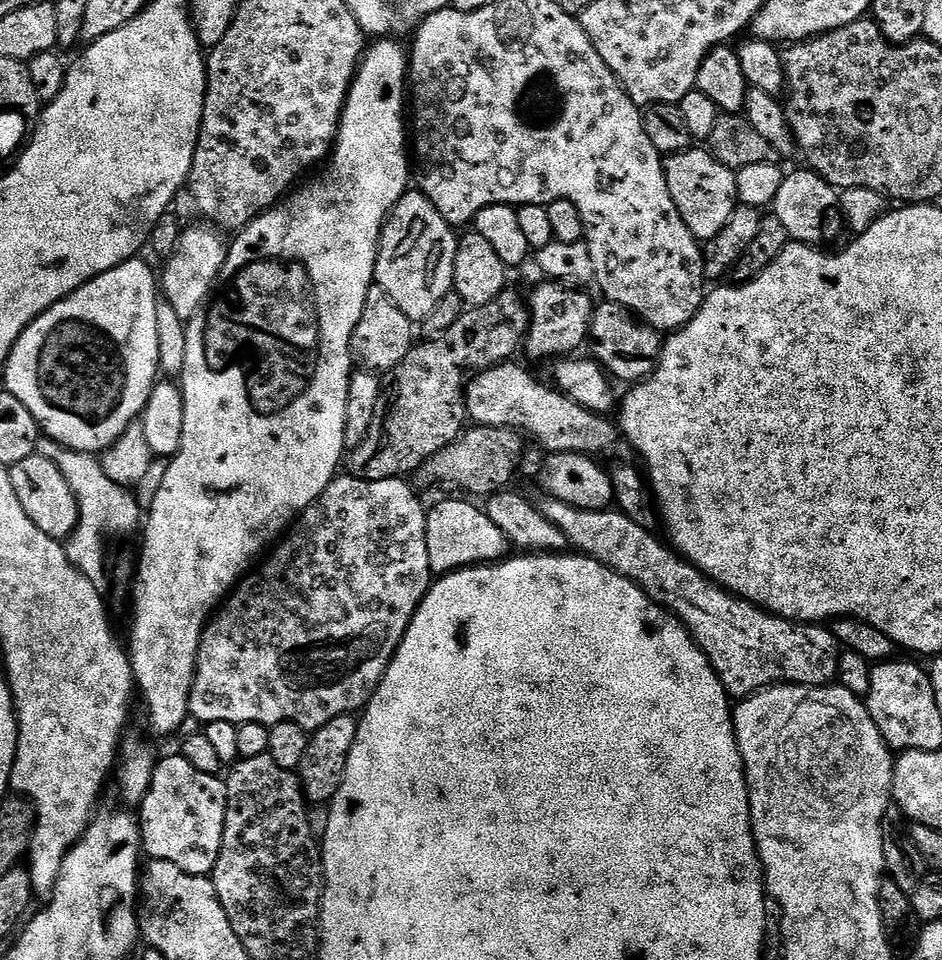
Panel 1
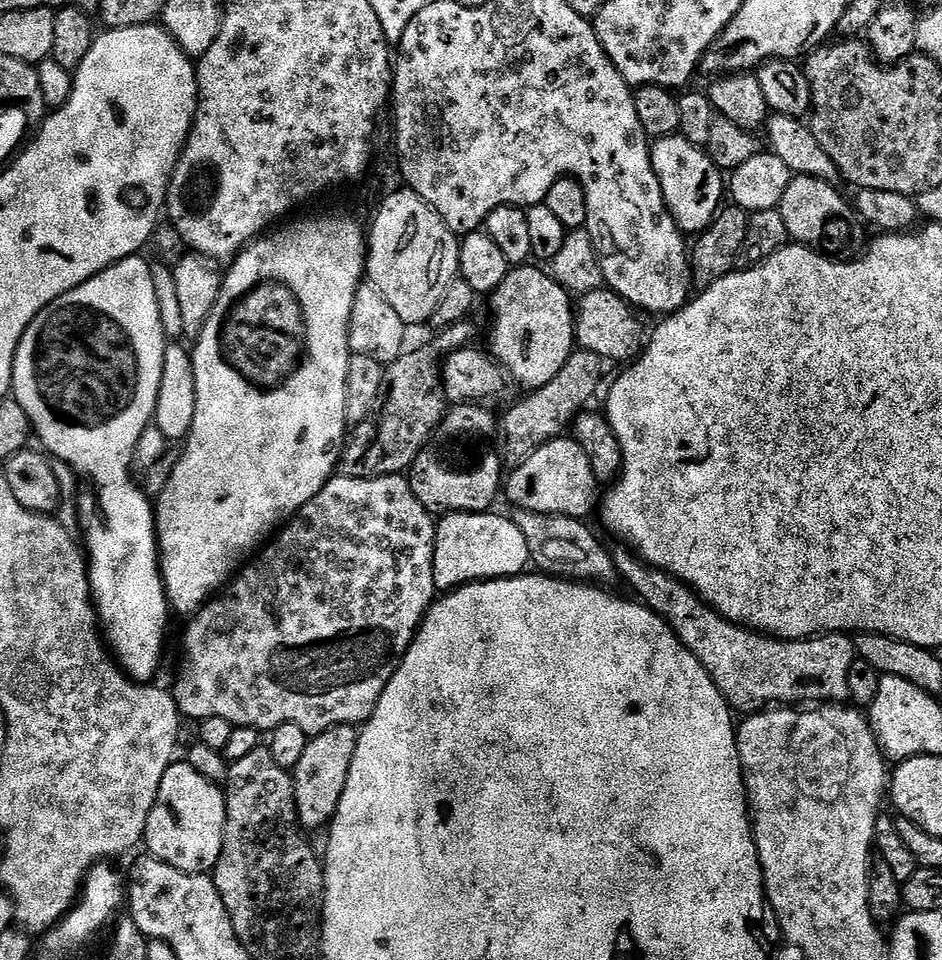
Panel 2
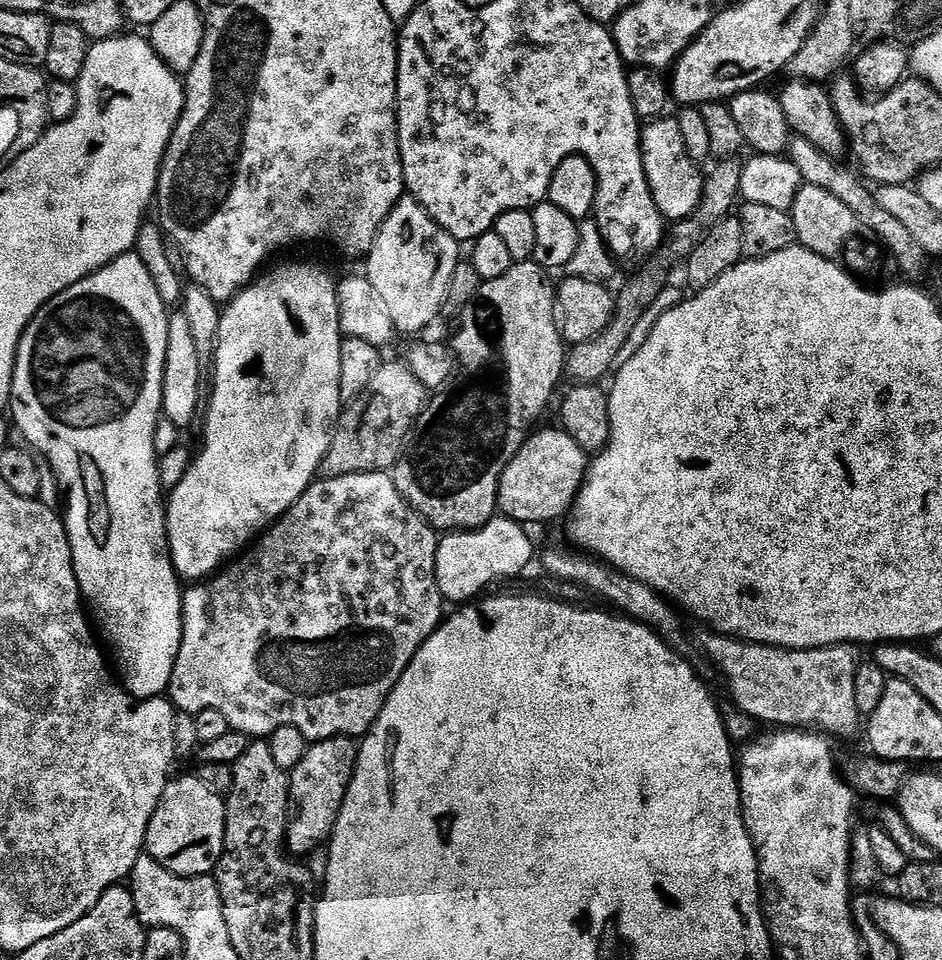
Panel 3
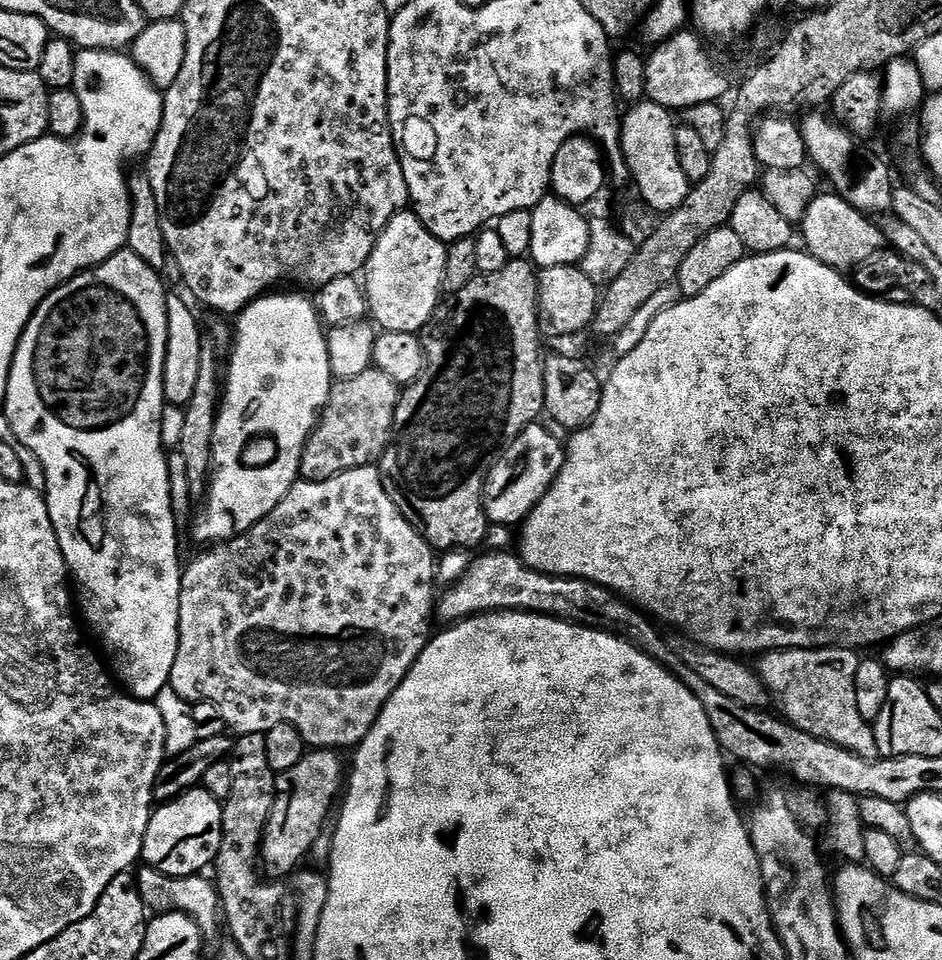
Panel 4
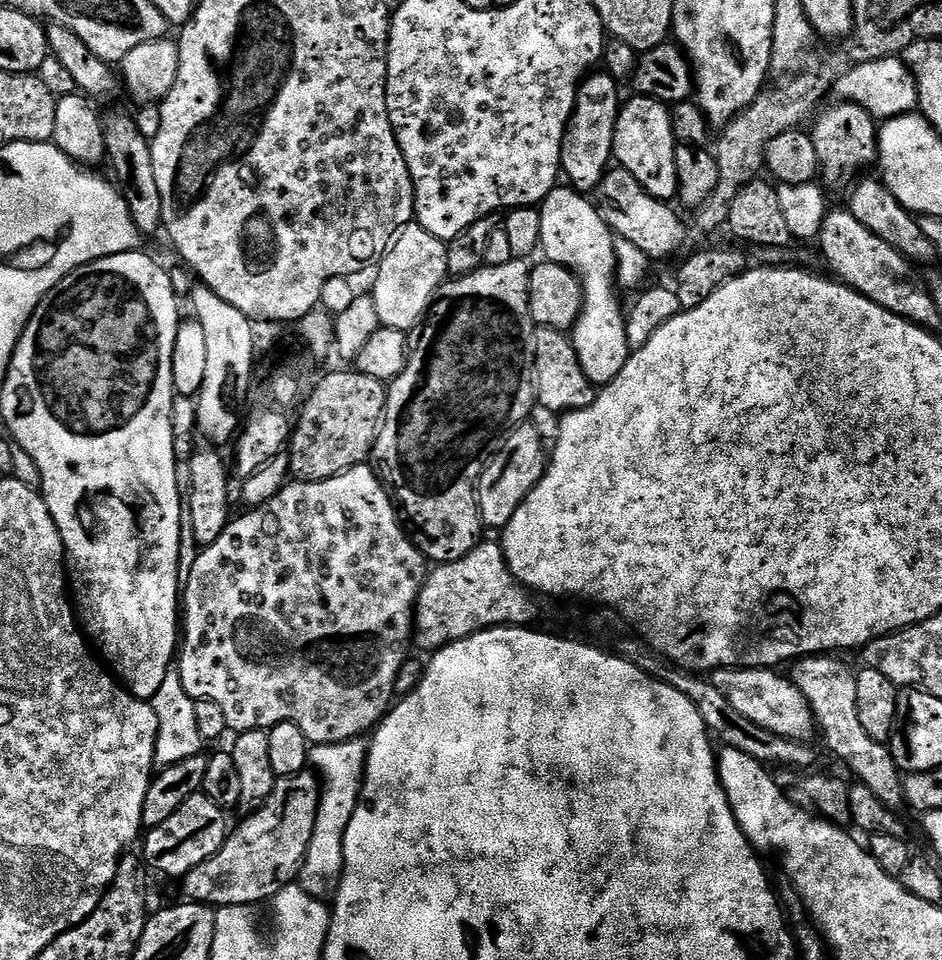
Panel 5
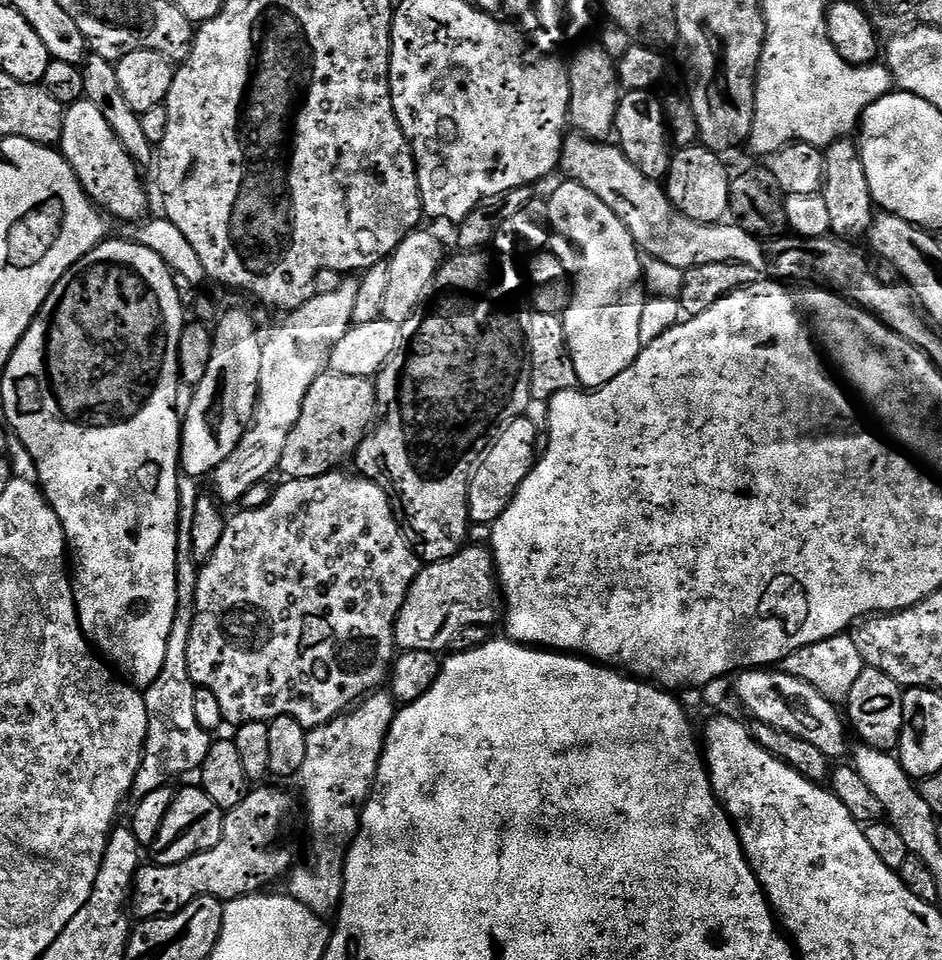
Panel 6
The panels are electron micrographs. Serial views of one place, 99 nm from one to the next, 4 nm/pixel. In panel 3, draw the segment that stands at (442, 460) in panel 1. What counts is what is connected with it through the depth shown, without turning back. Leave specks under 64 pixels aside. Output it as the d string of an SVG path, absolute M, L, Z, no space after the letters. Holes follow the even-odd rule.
M656 262L641 267L637 272L640 273L637 276L630 277L621 286L620 292L618 288L615 293L616 309L606 326L606 330L602 330L602 334L598 334L590 342L571 345L566 356L567 379L572 379L572 382L576 384L596 384L607 372L609 375L613 371L614 357L618 355L618 350L622 350L622 345L626 343L630 330L634 330L638 318L642 318L642 314L646 314L650 302L654 302L654 298L658 298L658 294L666 287L664 272L656 265Z

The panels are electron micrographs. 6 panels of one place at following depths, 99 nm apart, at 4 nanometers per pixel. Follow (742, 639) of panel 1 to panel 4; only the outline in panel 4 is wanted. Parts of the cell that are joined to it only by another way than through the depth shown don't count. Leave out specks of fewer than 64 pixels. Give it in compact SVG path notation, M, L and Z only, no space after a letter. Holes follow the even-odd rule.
M829 646L826 648L781 648L778 652L766 652L759 657L758 675L768 695L777 704L779 715L788 723L798 726L814 738L834 742L843 748L849 748L862 758L875 760L880 756L876 745L875 727L858 710L858 698L854 694L854 674L858 674L861 657L853 649Z

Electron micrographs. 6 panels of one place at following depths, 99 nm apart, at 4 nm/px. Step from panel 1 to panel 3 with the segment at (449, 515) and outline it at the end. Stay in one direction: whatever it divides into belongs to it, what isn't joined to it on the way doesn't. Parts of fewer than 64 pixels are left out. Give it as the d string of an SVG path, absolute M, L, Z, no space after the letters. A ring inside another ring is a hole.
M495 516L486 526L463 535L461 532L447 533L443 535L436 545L435 554L435 581L438 582L439 592L447 603L458 602L466 604L473 601L482 588L502 578L510 578L518 575L532 560L534 546L531 538L526 534L527 529L505 516ZM462 540L465 544L465 552L469 562L462 562Z

